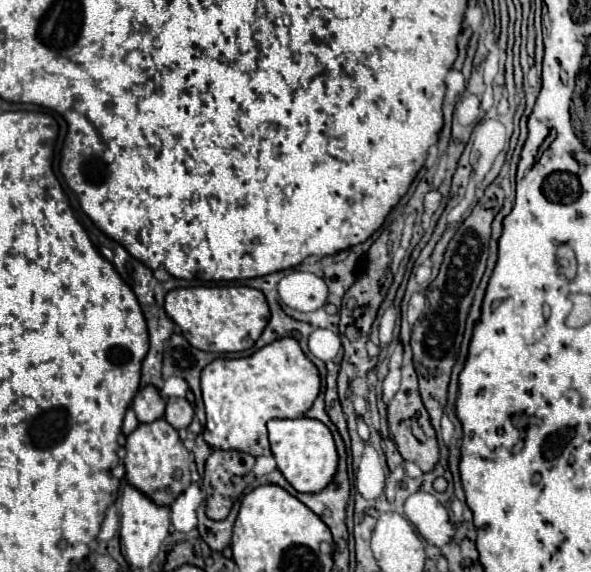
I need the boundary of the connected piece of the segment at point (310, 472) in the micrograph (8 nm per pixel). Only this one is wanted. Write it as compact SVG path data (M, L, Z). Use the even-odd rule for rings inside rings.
M295 418L295 420L269 420L269 442L281 474L291 482L297 492L321 492L337 472L337 446L331 430L311 418Z

